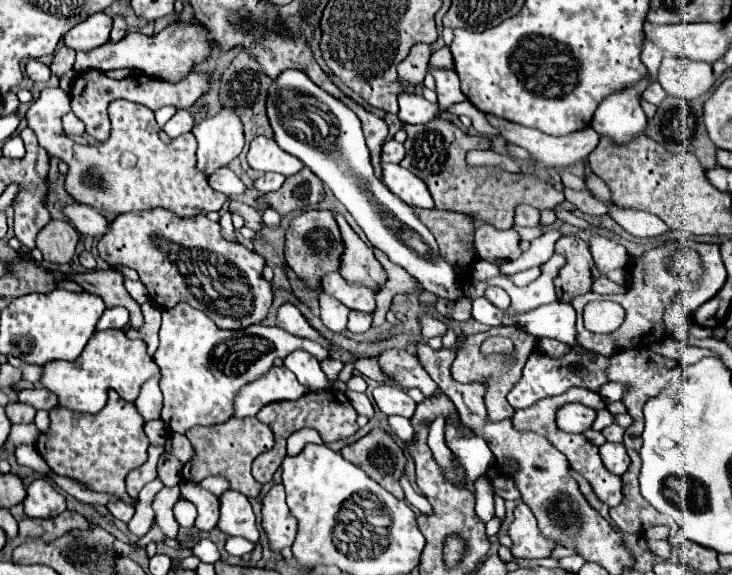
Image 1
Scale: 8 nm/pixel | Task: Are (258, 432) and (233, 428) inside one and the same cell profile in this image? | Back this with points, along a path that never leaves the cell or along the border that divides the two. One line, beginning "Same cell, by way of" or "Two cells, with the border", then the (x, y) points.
Same cell, by way of (244, 438)

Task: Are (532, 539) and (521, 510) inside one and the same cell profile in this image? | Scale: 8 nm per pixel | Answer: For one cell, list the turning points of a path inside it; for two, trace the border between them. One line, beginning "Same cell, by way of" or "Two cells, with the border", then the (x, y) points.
Same cell, by way of (526, 524)

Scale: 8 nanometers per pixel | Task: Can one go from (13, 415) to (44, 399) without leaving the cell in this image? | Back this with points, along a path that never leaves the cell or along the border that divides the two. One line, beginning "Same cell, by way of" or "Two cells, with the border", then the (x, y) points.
Two cells, with the border (15, 398), (19, 402), (27, 403), (28, 405), (31, 405), (32, 407), (34, 407), (34, 409), (37, 410)

